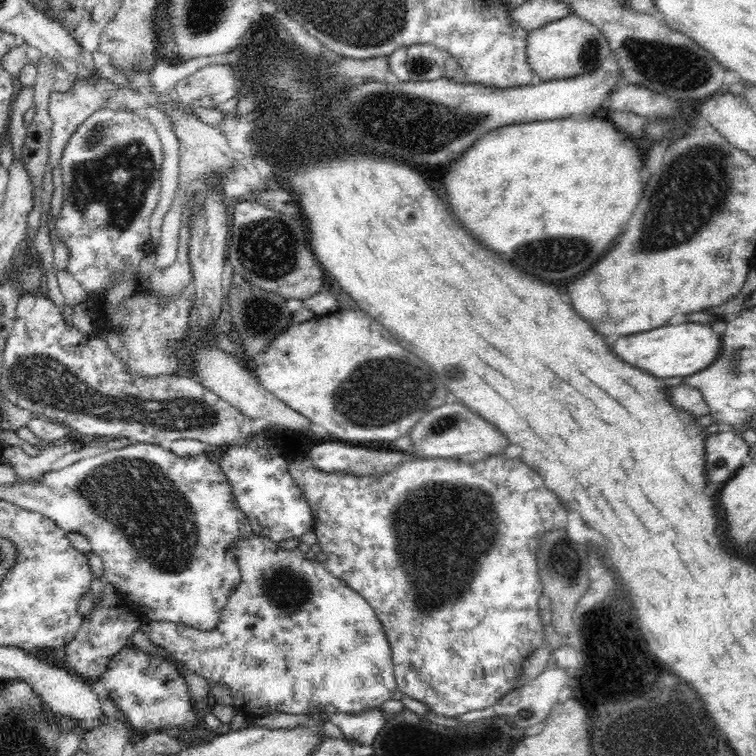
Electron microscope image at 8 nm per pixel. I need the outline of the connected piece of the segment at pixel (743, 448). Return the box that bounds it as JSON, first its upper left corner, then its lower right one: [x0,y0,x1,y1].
[704,431,750,487]

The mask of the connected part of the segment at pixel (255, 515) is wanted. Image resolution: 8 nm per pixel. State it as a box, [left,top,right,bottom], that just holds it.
[216,435,313,543]

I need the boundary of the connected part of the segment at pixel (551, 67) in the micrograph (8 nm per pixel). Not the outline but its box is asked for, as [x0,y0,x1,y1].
[526,14,610,82]

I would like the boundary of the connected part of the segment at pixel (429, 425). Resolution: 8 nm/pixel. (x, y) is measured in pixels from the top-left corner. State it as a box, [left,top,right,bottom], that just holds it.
[409,402,510,463]

